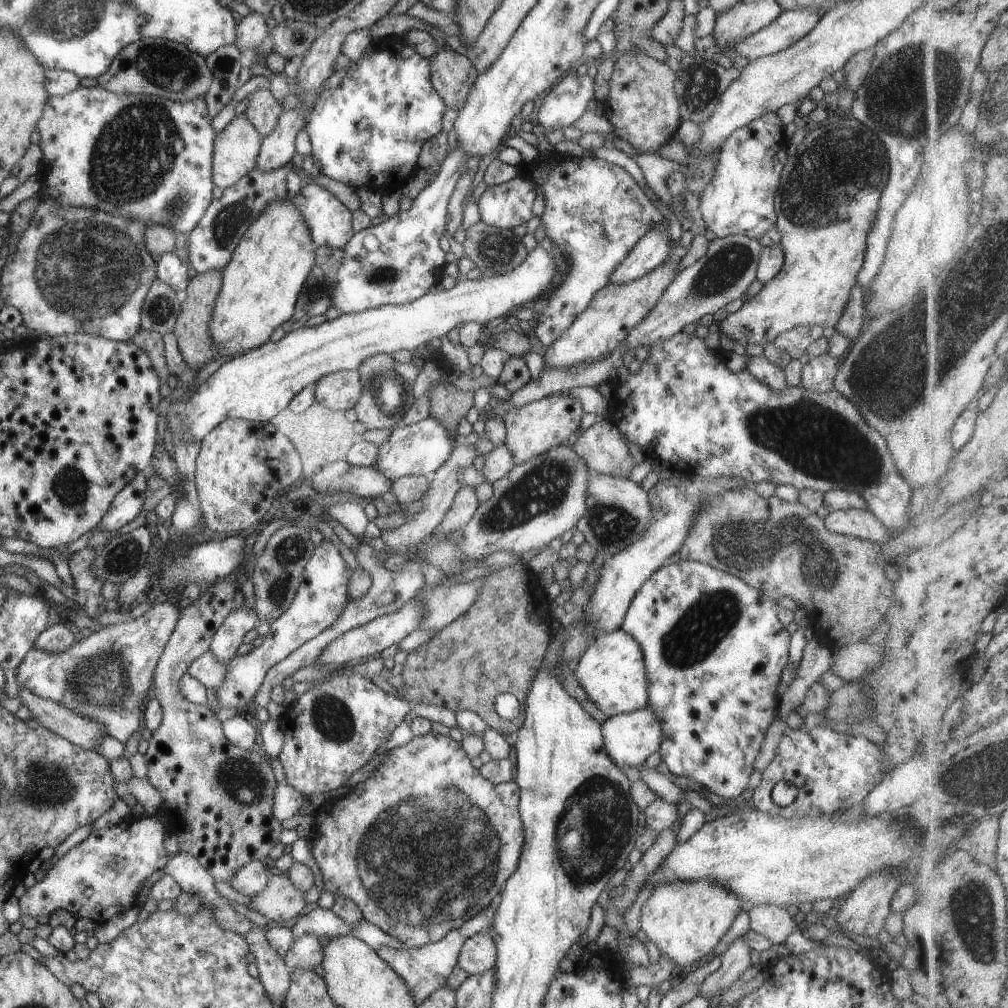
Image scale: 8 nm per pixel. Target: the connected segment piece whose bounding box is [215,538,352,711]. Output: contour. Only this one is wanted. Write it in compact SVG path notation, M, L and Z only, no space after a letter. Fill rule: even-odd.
M326 538L317 546L301 572L301 582L289 608L269 623L269 630L263 641L245 655L235 655L227 664L225 680L215 690L221 708L235 708L245 711L248 702L253 700L256 689L260 687L265 673L273 664L283 660L291 651L311 640L327 628L343 610L347 602L347 580L352 570L347 567L339 550Z

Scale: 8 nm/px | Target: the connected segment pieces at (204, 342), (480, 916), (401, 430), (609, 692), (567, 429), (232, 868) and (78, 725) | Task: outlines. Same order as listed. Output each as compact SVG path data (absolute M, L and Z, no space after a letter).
M205 270L205 272L196 272L189 278L184 290L186 297L181 303L181 310L177 314L173 327L173 334L180 352L179 361L187 364L191 370L203 368L203 366L215 359L217 354L213 354L213 342L209 338L209 318L213 310L213 302L217 298L217 292L221 288L222 270Z
M498 893L481 912L477 912L473 918L469 918L469 920L465 921L461 926L451 929L441 940L433 944L401 950L387 948L387 946L378 946L377 950L374 950L377 956L393 968L393 970L399 974L401 980L405 982L405 986L409 989L409 994L411 994L415 1006L419 1006L433 990L444 984L445 978L451 974L453 967L456 966L459 951L465 939L473 936L473 934L485 932L487 926L489 926L489 922L491 922L493 916L495 916L495 910L497 910L497 906L499 906L499 897Z
M429 415L421 422L395 427L390 431L388 439L377 446L379 454L377 462L373 462L373 470L379 470L390 481L405 475L430 477L447 460L451 450L460 443L460 438L453 440L449 430L445 430L445 426L437 418Z
M621 629L596 637L577 658L572 671L589 700L605 716L628 713L647 705L647 678L641 648Z
M568 391L552 393L539 400L524 404L521 408L511 408L501 416L505 427L505 440L507 450L511 450L513 464L521 464L531 456L543 454L545 450L565 443L566 438L574 436L579 426L579 419L584 412L581 402L573 398Z
M222 579L213 582L213 584L206 587L203 591L198 594L198 597L193 600L193 602L189 603L189 606L185 606L181 611L179 618L177 619L177 624L175 624L175 628L171 631L163 650L161 651L161 656L159 656L159 662L157 662L157 666L155 665L153 675L153 698L159 701L159 704L162 708L162 720L159 726L152 732L151 737L147 742L143 743L141 748L142 755L145 760L145 777L147 782L151 783L151 786L159 792L161 796L161 804L164 805L161 813L165 818L165 830L167 831L168 836L173 836L177 838L177 842L179 842L179 850L178 852L187 852L187 854L191 854L199 864L208 871L211 875L211 878L214 878L215 881L221 880L221 882L227 882L236 871L241 868L244 864L247 864L249 861L257 860L257 861L265 861L268 858L269 850L275 846L275 844L279 843L279 834L281 834L281 821L277 820L273 814L271 814L271 804L273 804L273 794L275 794L275 788L277 788L277 780L275 780L275 776L273 776L273 772L271 771L271 766L269 766L270 761L266 758L259 749L251 749L251 750L243 750L233 746L225 735L222 733L221 723L215 717L215 714L209 710L206 705L196 705L192 702L189 702L186 698L182 697L182 694L179 692L179 679L187 670L187 666L189 666L190 662L193 662L193 659L197 658L200 654L207 651L210 642L212 640L212 636L215 634L215 631L221 626L221 623L225 620L225 617L229 612L231 612L231 608L234 607L233 604L233 596L234 589L231 587L231 584L226 583Z
M18 687L18 696L39 726L51 730L83 750L94 751L97 740L105 736L101 724L75 714L58 702L39 698L23 687Z

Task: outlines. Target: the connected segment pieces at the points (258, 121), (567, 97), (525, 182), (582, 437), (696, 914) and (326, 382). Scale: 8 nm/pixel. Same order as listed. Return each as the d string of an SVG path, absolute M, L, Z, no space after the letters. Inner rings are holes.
M263 88L251 92L246 97L247 106L242 113L247 116L249 124L253 124L253 128L259 132L261 137L271 134L282 113L282 106L273 98L269 90Z
M574 68L565 74L557 84L547 92L537 110L538 124L545 128L545 131L552 131L557 128L563 129L572 126L586 110L587 102L593 98L593 77L589 73L577 76Z
M524 176L509 179L509 182L486 187L479 200L476 201L479 221L503 230L515 228L515 226L527 222L532 217L531 205L536 194L534 184L531 184L529 179Z
M600 419L581 432L572 448L588 471L627 479L635 466L622 435L607 419Z
M675 880L654 887L640 909L639 926L660 954L688 971L688 968L712 952L740 911L741 898L711 880Z
M356 369L339 370L319 378L312 388L314 402L329 410L345 411L355 406L363 384Z

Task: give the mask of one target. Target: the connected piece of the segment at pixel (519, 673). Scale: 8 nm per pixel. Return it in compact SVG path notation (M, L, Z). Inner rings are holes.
M517 560L511 566L493 567L487 576L481 577L477 598L463 614L451 620L427 642L407 651L400 672L403 686L393 689L397 696L407 701L448 708L455 713L464 710L473 711L487 723L489 728L501 734L516 732L523 722L524 715L515 716L513 720L501 720L493 712L493 698L499 692L509 692L521 702L521 713L526 708L525 696L529 684L533 676L539 672L545 650L552 638L550 625L553 617L550 604L543 586L539 584L538 575L526 567L524 562Z

